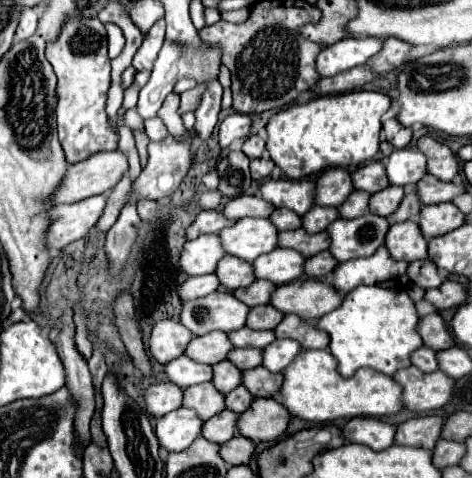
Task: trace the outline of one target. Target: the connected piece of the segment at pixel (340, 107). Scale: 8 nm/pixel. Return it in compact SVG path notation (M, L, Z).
M353 91L325 95L281 109L267 123L269 157L289 179L305 179L329 167L361 165L375 157L379 149L381 115L389 105L391 99L385 93Z

